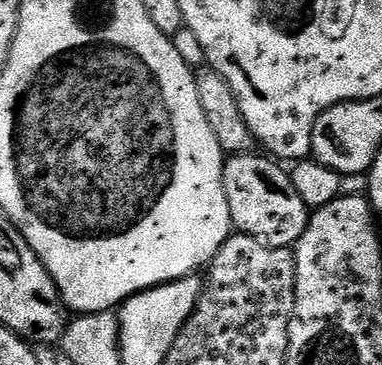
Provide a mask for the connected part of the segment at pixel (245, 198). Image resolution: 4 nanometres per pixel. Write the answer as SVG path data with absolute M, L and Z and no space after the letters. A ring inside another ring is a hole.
M245 154L228 156L224 162L224 189L230 206L232 227L256 240L262 240L271 248L292 248L308 229L310 210L298 198L294 182L275 159L267 155Z

